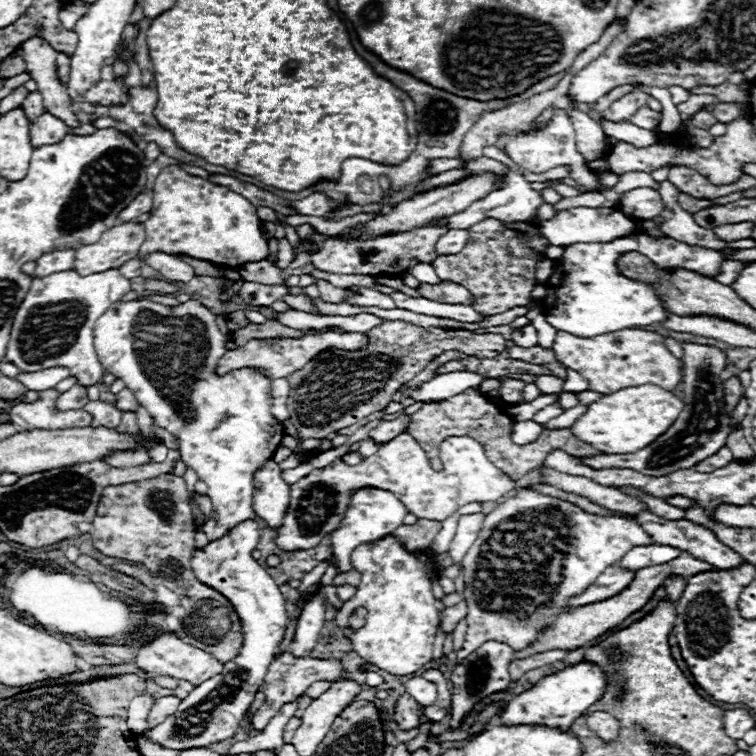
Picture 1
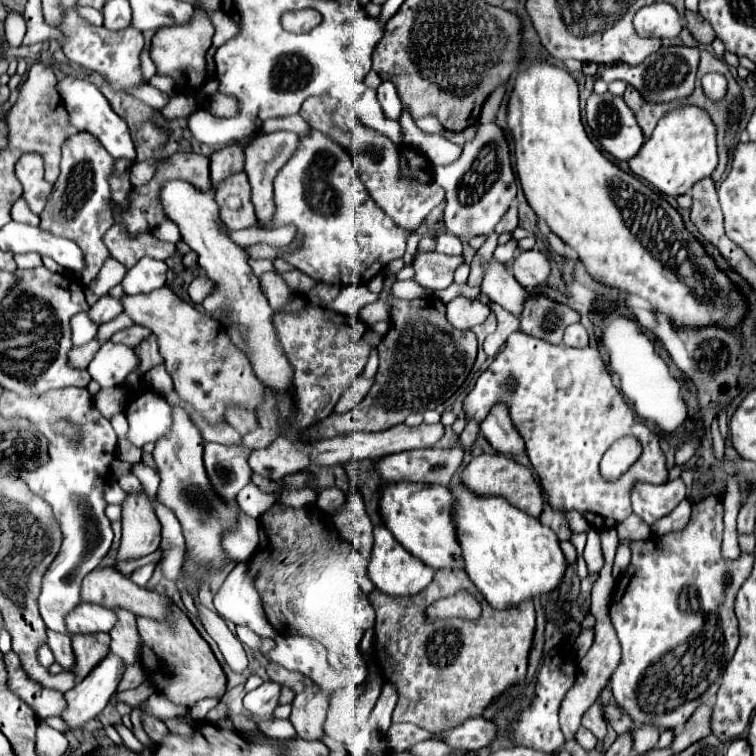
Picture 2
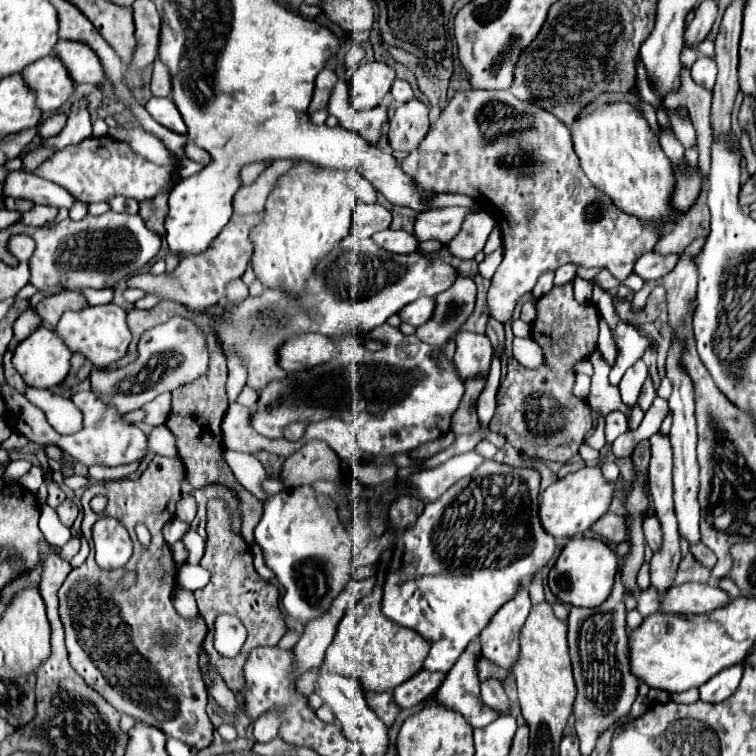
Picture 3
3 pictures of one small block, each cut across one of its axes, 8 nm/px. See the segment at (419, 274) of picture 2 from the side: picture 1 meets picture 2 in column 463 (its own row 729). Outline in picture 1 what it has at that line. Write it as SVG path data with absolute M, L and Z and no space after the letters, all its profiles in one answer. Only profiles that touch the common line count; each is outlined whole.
M292 652L276 654L272 664L268 666L268 674L266 674L262 686L265 694L264 704L258 708L258 712L252 718L254 728L256 730L264 730L264 726L280 712L280 708L284 704L288 704L288 702L294 702L298 696L302 696L312 682L316 682L316 680L334 682L334 680L340 680L340 678L342 678L342 668L340 668L338 660L318 660L318 658L308 658L308 656L298 658Z

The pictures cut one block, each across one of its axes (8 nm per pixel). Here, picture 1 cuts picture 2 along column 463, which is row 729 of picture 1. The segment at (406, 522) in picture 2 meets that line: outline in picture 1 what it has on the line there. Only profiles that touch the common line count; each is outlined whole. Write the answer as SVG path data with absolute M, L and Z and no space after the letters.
M578 662L574 666L568 666L556 674L544 676L538 684L534 684L530 690L514 696L506 708L504 714L498 716L498 722L504 726L546 726L546 728L560 728L568 730L580 714L588 706L592 706L596 700L604 694L604 674L598 666L588 662Z

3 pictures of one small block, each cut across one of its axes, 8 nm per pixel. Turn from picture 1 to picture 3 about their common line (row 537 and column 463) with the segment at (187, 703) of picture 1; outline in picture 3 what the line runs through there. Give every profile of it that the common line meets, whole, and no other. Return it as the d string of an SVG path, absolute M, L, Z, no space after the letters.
M486 210L474 212L472 216L468 216L468 220L464 220L464 228L456 236L456 240L452 240L452 244L448 244L448 250L456 258L472 260L478 252L484 250L484 244L490 238L494 226L496 226L496 220L490 212L486 212Z

